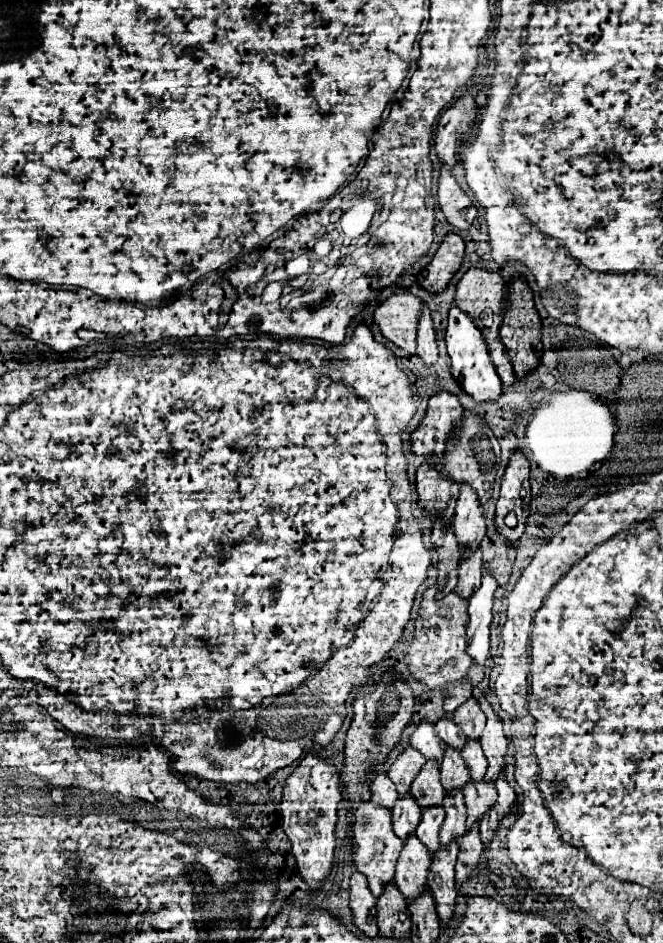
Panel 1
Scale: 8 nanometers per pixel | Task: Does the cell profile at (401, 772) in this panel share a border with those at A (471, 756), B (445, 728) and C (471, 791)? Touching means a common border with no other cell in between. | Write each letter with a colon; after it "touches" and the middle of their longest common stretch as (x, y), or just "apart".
A: apart
B: apart
C: apart

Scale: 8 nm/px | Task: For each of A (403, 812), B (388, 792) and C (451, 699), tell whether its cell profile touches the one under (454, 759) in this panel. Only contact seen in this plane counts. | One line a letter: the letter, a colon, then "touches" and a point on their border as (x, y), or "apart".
A: apart
B: apart
C: apart

